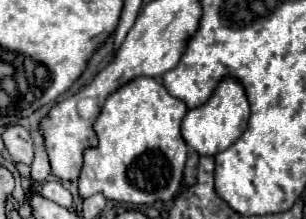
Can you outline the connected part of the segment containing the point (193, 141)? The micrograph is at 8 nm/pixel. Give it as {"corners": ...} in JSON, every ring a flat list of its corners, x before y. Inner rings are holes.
{"corners":[[225,77,219,81,213,95,203,105,187,111,181,123,181,135,185,143,199,155,217,155,219,151,227,149,241,137,243,129,247,129,247,119,249,119,249,99,245,95,243,83,235,77]]}

